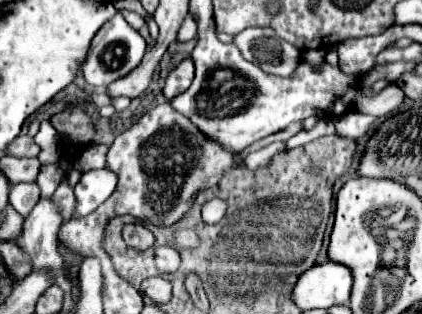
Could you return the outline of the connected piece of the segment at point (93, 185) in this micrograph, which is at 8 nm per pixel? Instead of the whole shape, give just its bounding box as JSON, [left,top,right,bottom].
[71,168,117,218]

